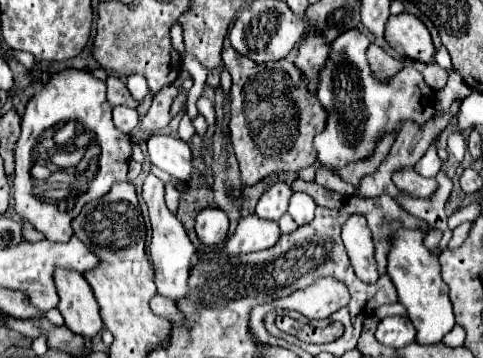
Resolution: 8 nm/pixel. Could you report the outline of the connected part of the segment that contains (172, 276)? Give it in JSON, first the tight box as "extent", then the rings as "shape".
{"extent":[142,175,198,301],"shape":[[[154,175],[146,177],[142,197],[144,197],[144,201],[150,209],[150,219],[152,219],[150,257],[152,257],[152,265],[154,265],[154,271],[156,271],[158,293],[172,299],[172,301],[180,301],[180,299],[188,297],[188,293],[190,293],[188,275],[190,275],[190,269],[192,269],[192,261],[198,253],[198,247],[190,241],[190,237],[184,231],[178,217],[168,211],[168,207],[164,203],[164,183],[158,177],[154,177]]]}

